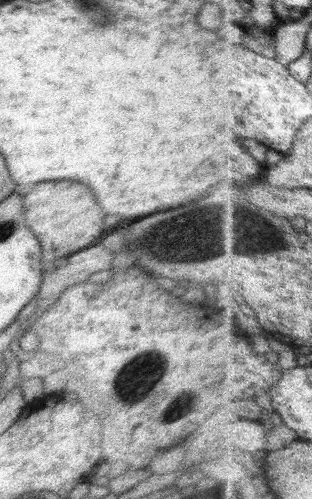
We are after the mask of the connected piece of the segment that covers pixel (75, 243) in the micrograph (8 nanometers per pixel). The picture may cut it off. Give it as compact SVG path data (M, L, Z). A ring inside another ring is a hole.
M44 181L38 183L32 192L24 196L24 209L26 209L26 223L39 239L43 263L43 273L54 272L54 261L59 257L67 257L77 253L82 249L91 247L95 243L102 231L104 231L104 211L96 203L92 191L86 185L80 185L76 181Z

